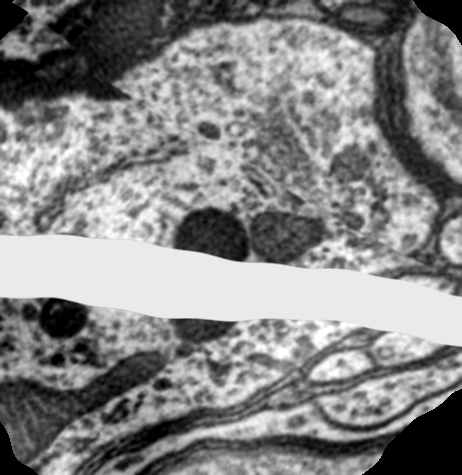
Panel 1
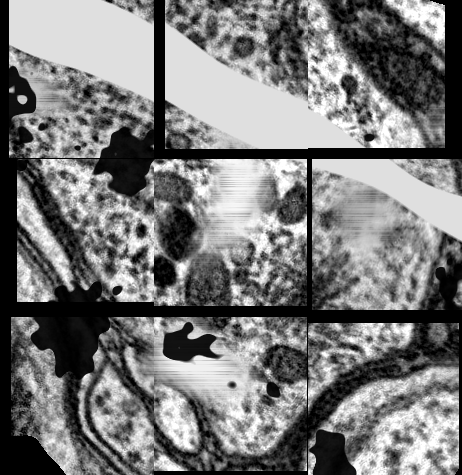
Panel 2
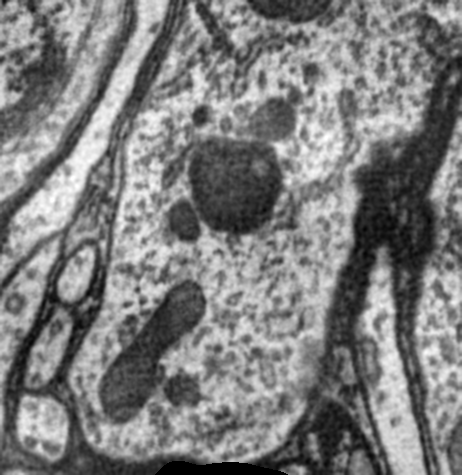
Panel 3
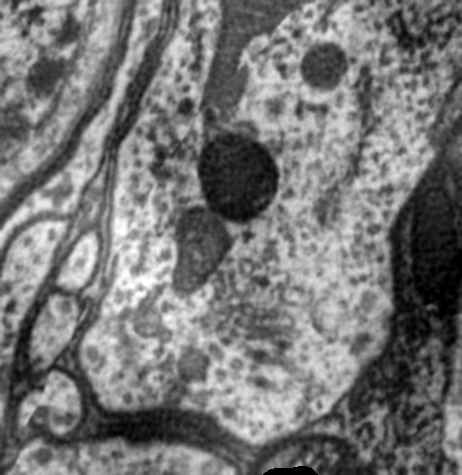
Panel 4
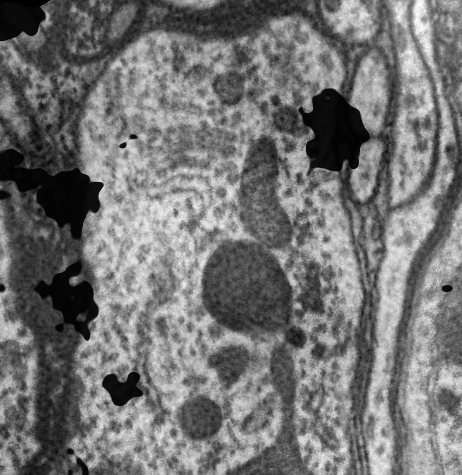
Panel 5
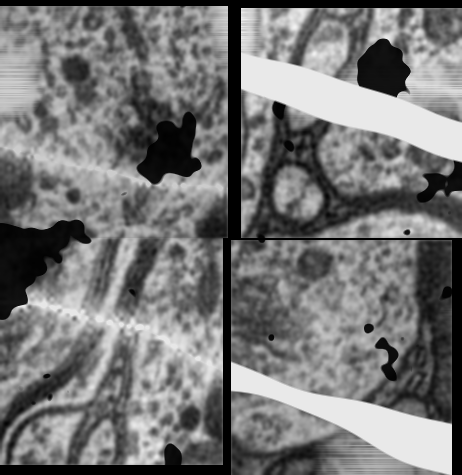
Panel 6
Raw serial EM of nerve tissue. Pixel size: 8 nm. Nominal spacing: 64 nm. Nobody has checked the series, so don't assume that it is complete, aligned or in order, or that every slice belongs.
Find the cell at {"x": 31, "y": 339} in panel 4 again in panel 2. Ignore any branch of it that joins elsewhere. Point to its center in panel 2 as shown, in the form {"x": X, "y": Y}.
{"x": 174, "y": 414}

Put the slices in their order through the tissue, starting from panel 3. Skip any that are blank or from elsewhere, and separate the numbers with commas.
3, 5, 4, 1, 6, 2

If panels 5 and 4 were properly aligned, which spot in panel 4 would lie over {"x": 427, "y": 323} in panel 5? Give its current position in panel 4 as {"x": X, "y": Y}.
{"x": 66, "y": 106}

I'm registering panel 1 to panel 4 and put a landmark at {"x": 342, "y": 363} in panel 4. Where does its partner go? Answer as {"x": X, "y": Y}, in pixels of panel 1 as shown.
{"x": 256, "y": 48}

